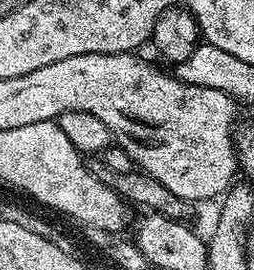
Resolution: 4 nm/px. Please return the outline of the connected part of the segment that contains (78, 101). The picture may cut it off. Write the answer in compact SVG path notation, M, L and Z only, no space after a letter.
M136 52L132 53L92 53L91 55L75 55L71 59L59 59L59 63L51 63L43 67L39 74L41 80L41 97L49 104L50 114L60 115L63 113L90 113L95 115L95 119L107 123L107 127L113 132L116 144L121 144L121 149L134 161L136 168L145 172L149 177L159 179L167 191L179 195L179 199L196 203L196 201L209 201L212 197L220 198L234 184L238 176L237 168L237 150L233 147L233 138L235 136L235 124L233 120L237 117L238 102L228 97L223 91L215 91L211 87L195 87L194 85L185 85L172 72L164 73L161 69L152 69L143 58L137 57Z

